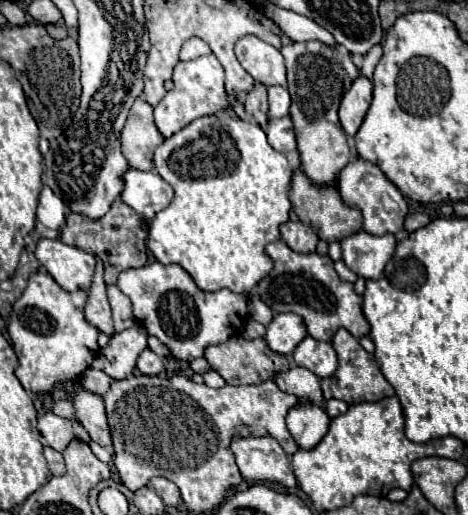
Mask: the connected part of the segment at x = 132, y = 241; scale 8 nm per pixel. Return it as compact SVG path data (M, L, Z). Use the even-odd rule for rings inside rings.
M116 199L112 203L110 211L98 221L90 221L82 215L68 215L66 227L62 229L62 235L60 235L60 241L66 245L94 253L104 263L104 281L116 283L116 279L122 271L146 265L146 259L148 259L146 237L148 237L148 231L142 229L140 215L134 209L130 209L122 199Z

